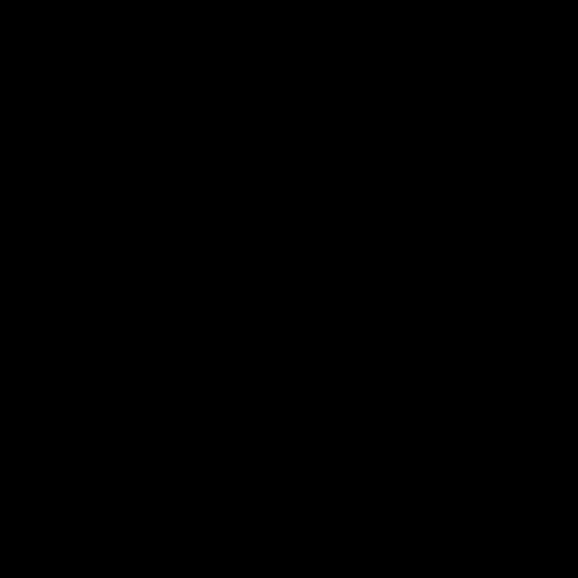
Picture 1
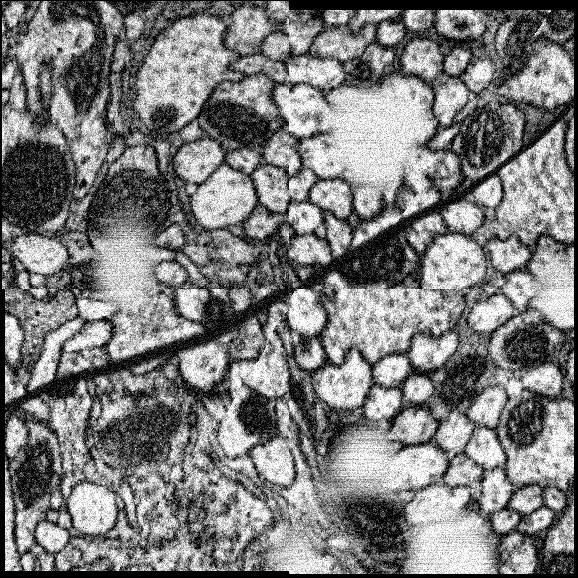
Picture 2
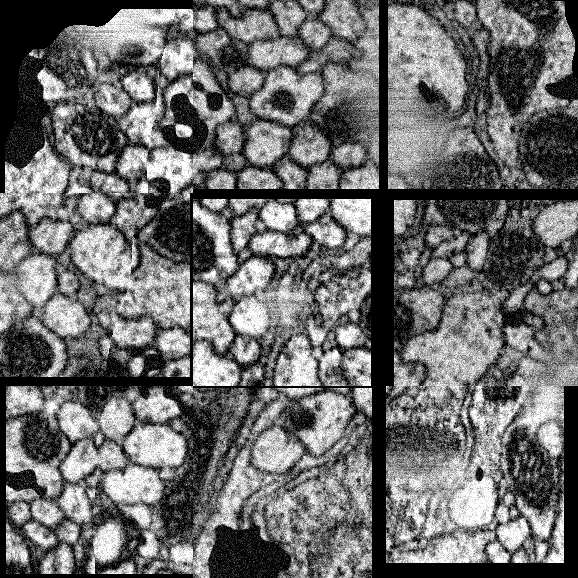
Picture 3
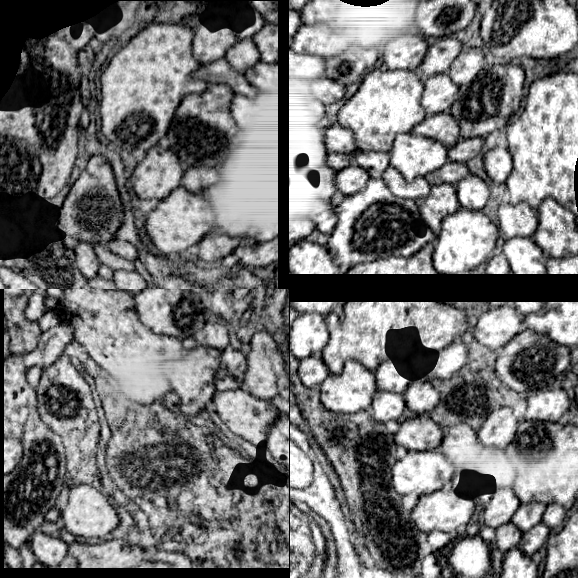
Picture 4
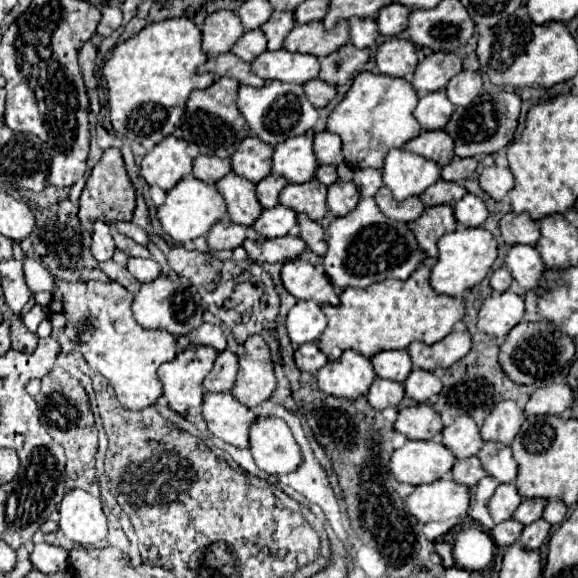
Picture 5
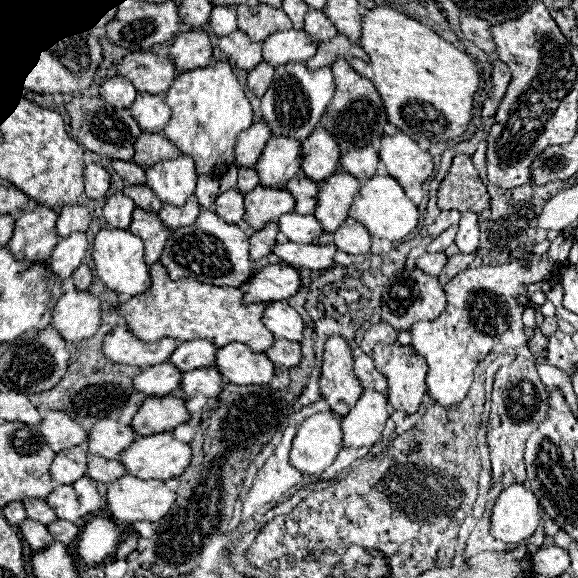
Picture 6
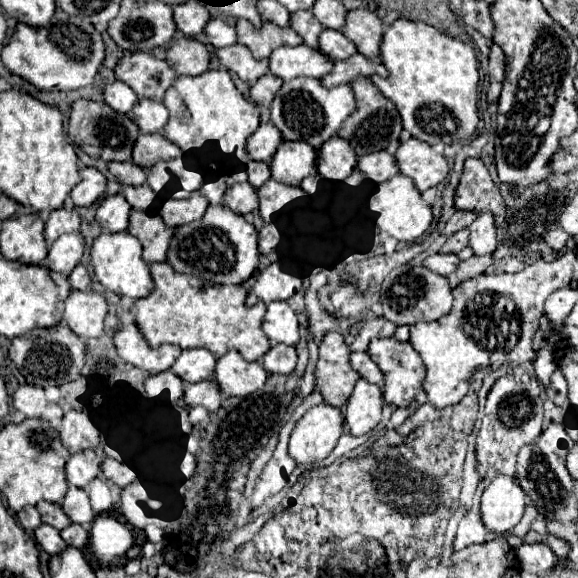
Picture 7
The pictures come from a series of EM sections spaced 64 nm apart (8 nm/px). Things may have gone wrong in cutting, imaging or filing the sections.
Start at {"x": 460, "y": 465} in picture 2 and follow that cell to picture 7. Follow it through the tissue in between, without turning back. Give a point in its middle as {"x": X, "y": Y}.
{"x": 124, "y": 474}

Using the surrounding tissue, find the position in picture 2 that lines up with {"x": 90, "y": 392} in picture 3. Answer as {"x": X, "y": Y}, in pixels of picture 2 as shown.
{"x": 473, "y": 381}

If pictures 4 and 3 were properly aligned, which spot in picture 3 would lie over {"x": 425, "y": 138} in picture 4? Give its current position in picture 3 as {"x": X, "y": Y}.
{"x": 161, "y": 152}

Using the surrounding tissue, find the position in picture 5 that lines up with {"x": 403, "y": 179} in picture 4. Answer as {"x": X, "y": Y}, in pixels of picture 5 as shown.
{"x": 399, "y": 198}

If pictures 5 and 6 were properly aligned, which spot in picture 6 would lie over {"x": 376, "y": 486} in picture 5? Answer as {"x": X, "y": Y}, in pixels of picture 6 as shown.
{"x": 199, "y": 480}

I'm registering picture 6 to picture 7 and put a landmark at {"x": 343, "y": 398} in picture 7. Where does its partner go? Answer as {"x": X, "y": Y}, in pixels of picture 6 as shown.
{"x": 353, "y": 403}

